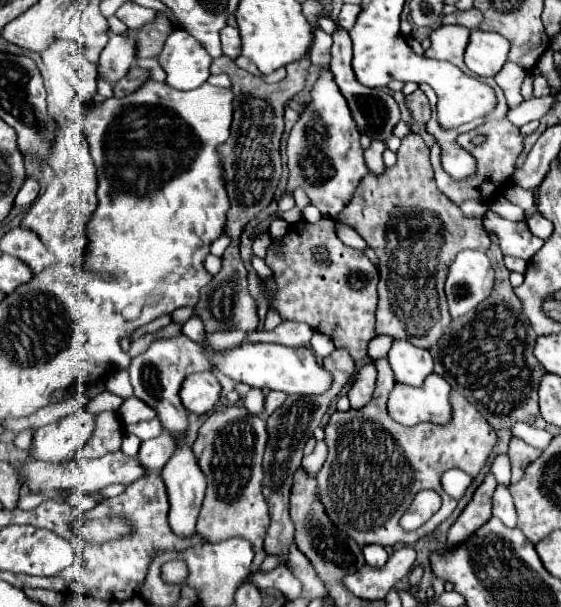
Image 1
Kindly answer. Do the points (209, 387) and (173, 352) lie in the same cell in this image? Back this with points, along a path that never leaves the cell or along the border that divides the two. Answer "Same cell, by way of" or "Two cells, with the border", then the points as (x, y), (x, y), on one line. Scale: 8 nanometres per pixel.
Two cells, with the border (189, 412), (182, 405), (182, 400), (179, 396), (184, 379), (192, 373), (211, 370)

